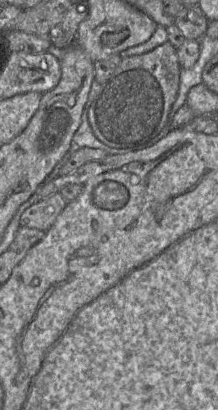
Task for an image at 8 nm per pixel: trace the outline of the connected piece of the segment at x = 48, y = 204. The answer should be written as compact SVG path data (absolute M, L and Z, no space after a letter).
M60 192L54 193L27 208L20 219L20 226L46 232L64 210L67 201Z

